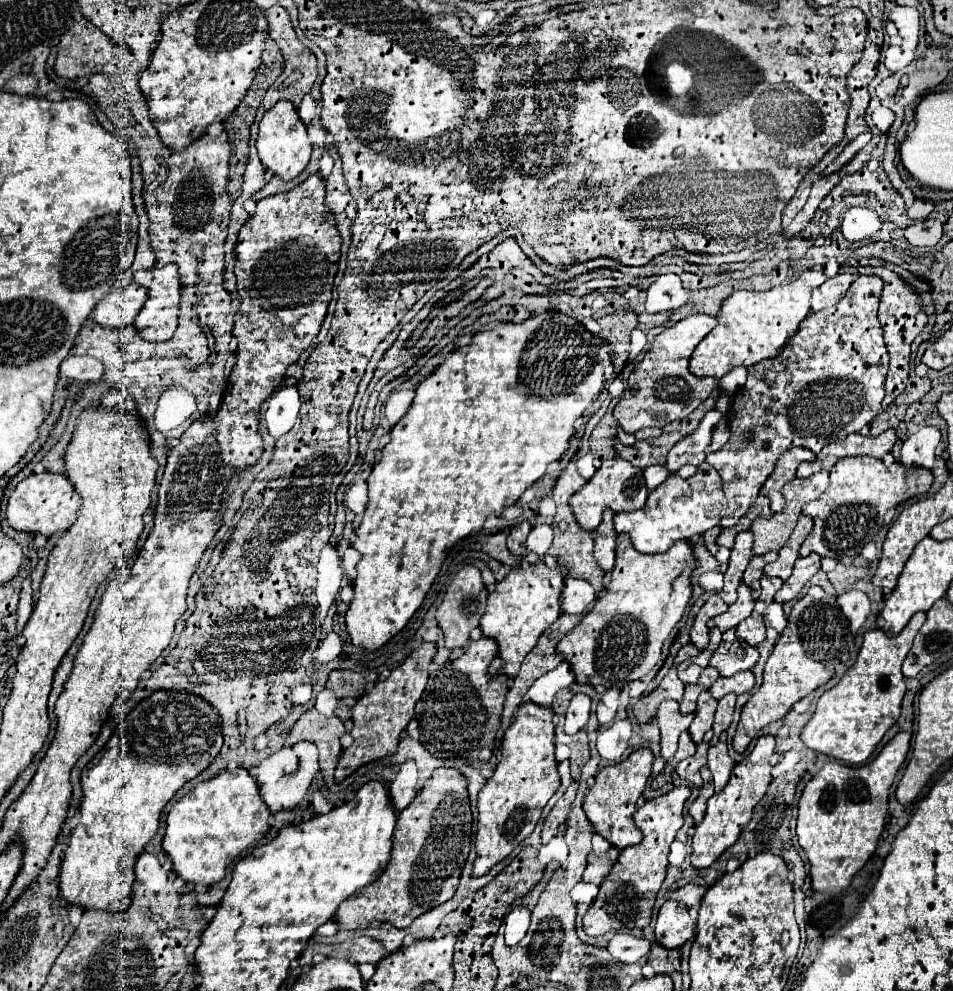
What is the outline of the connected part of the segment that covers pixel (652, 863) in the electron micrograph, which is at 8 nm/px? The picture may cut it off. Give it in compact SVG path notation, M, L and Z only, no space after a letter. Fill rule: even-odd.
M674 787L670 793L646 801L642 807L636 809L634 821L642 831L644 839L638 845L626 847L620 851L616 863L612 865L610 873L600 885L596 901L590 905L588 913L584 915L584 931L592 937L604 935L608 931L630 931L630 929L644 929L650 925L652 909L656 903L656 893L662 887L668 867L668 853L670 843L674 841L678 829L682 827L682 809L684 801L690 797L688 787Z

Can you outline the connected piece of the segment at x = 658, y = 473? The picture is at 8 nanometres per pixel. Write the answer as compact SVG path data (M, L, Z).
M658 465L658 467L650 467L650 469L644 469L644 483L648 487L648 491L656 489L658 483L664 483L668 477L668 471L664 465Z

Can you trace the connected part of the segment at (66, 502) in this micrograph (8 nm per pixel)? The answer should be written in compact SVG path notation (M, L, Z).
M40 473L40 475L30 475L18 483L18 487L8 499L6 521L16 531L24 531L30 535L40 533L44 537L52 537L56 533L64 533L76 521L78 507L80 507L80 497L74 491L74 487L68 483L66 475Z

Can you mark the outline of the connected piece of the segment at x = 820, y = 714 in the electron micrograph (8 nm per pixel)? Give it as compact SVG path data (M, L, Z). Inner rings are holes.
M916 613L904 627L904 631L896 637L886 637L880 629L864 633L864 643L856 657L856 663L848 669L848 673L836 687L832 687L818 699L812 719L800 733L800 739L812 751L846 763L864 763L872 757L884 733L900 717L900 703L906 693L900 667L924 621L926 613Z

